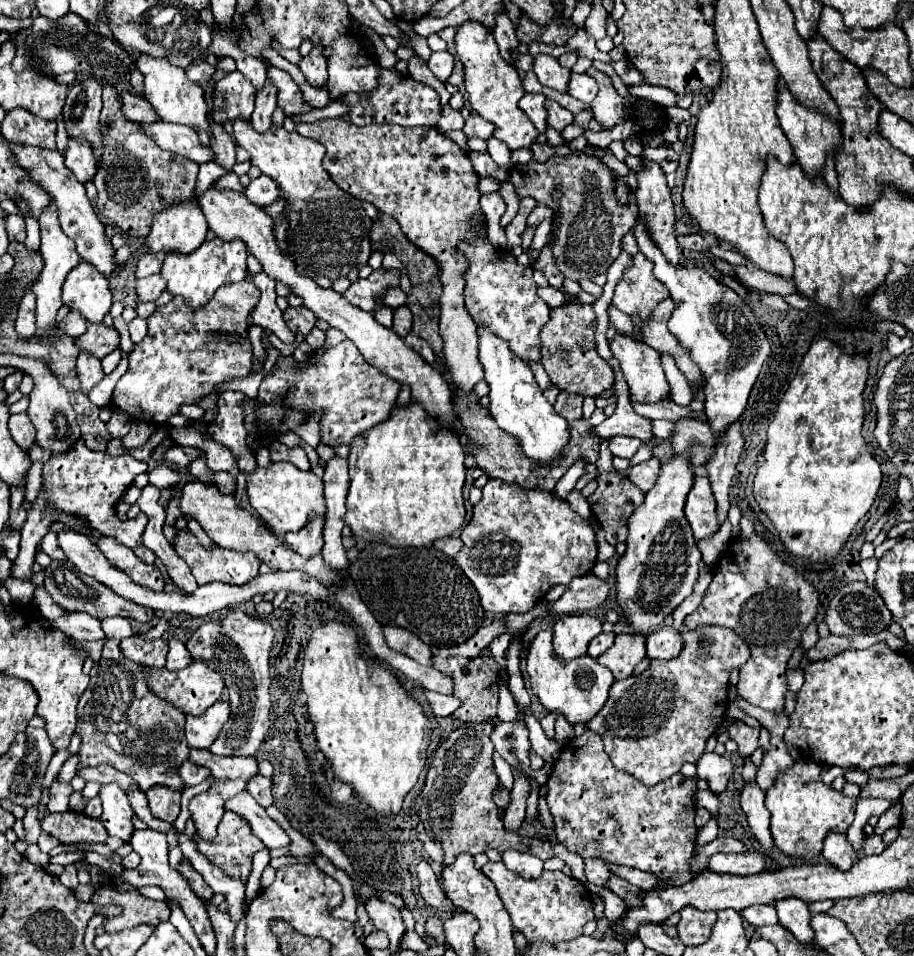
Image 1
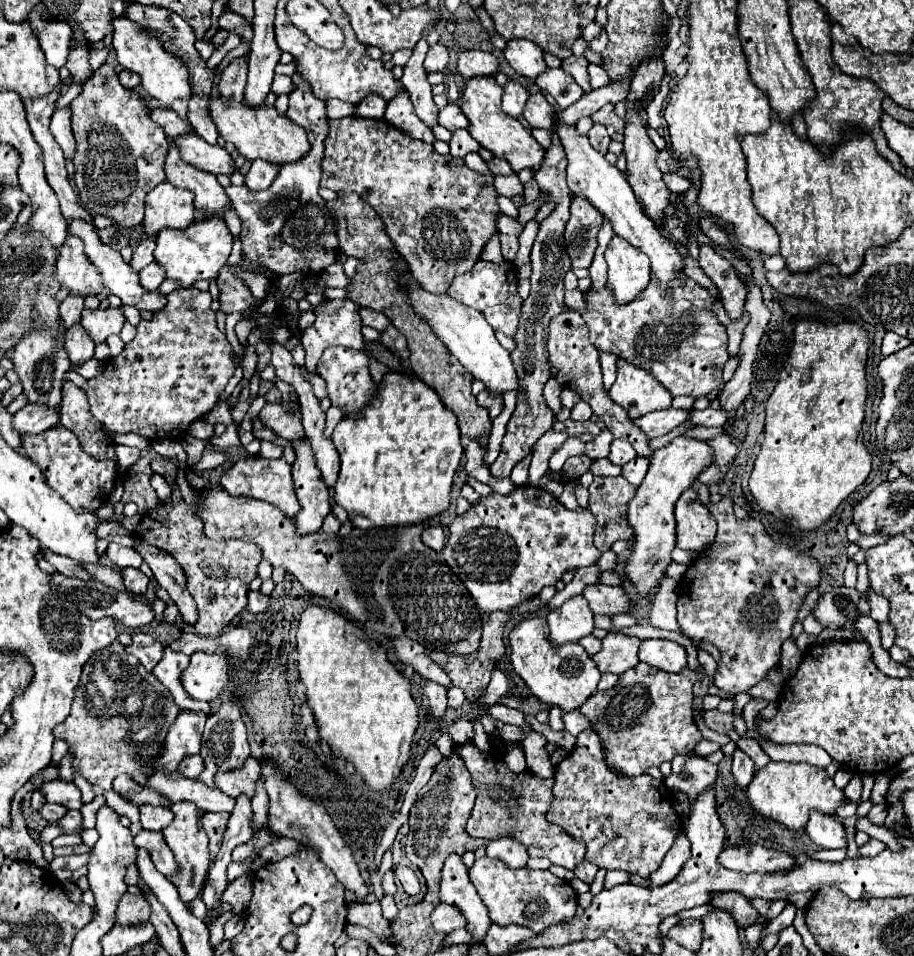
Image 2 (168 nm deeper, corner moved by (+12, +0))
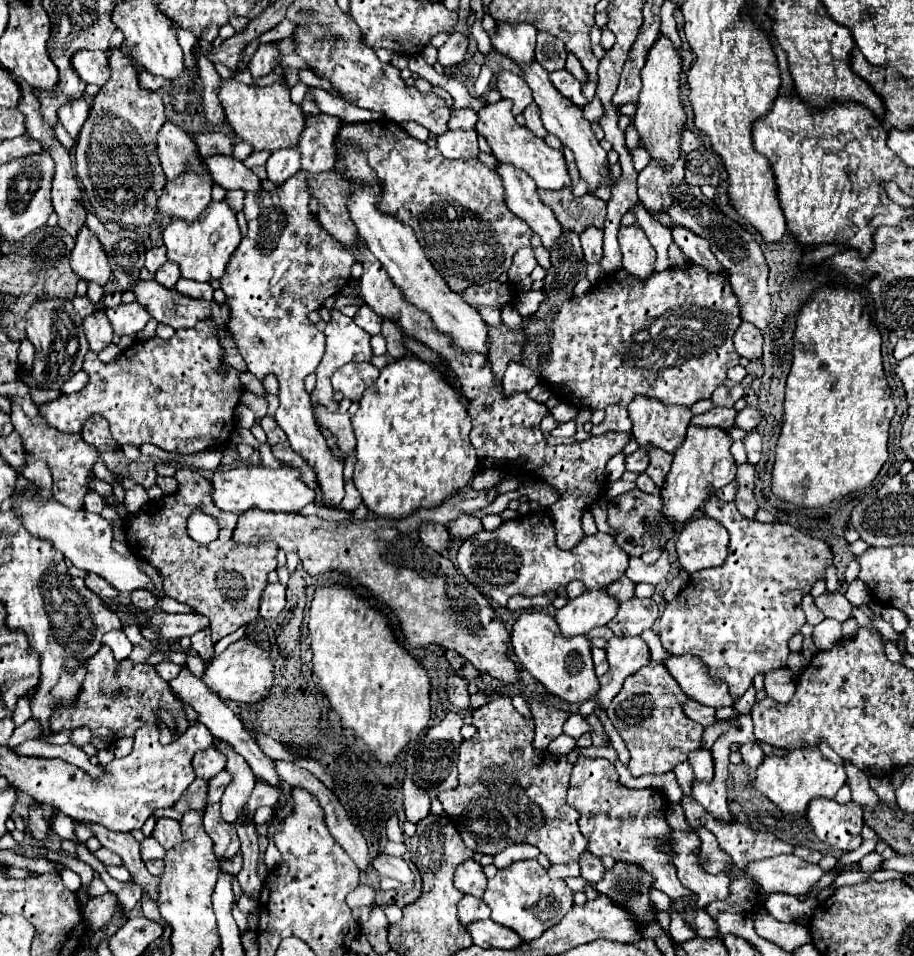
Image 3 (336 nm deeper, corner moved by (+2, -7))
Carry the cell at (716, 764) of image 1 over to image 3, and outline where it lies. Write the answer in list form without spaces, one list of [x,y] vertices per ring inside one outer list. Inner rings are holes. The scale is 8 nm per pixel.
[[[700,748],[698,752],[690,752],[688,762],[690,762],[690,766],[694,770],[694,778],[698,782],[710,784],[714,780],[714,758],[712,758],[710,750]]]

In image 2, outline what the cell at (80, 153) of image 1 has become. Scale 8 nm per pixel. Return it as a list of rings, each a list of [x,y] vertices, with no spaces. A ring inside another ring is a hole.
[[[60,107],[54,111],[52,123],[50,123],[50,131],[56,137],[58,145],[62,147],[62,151],[68,159],[72,159],[74,151],[76,151],[76,141],[74,141],[72,129],[70,129],[70,115],[72,115],[70,107]]]

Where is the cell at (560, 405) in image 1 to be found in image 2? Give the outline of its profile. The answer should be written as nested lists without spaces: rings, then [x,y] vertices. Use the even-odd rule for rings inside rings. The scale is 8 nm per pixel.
[[[550,379],[550,381],[546,383],[546,387],[544,387],[544,399],[546,399],[548,407],[550,407],[554,413],[558,413],[558,411],[562,409],[562,403],[560,403],[560,391],[562,391],[562,387],[560,387],[554,379]]]

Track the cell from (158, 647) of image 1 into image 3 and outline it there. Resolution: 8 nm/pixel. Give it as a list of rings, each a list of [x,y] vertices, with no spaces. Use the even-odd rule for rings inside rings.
[[[164,660],[164,662],[156,664],[154,668],[156,668],[156,672],[158,672],[166,682],[168,682],[168,680],[172,680],[174,676],[178,676],[178,666],[176,666],[176,664],[172,664],[172,662],[166,662],[166,660]]]

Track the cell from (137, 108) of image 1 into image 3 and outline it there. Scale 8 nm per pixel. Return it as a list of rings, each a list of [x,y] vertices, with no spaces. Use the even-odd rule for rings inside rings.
[[[208,132],[194,136],[194,144],[202,156],[212,154],[232,154],[232,140],[220,132]]]

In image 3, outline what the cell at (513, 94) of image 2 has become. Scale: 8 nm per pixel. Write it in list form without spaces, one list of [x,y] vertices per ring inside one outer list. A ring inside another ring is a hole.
[[[502,72],[498,76],[496,88],[500,90],[502,98],[510,98],[514,102],[514,106],[512,106],[512,114],[514,116],[522,114],[524,108],[534,102],[532,100],[532,90],[526,84],[526,80],[520,78],[520,76],[516,76],[516,74],[512,74],[512,72]]]

